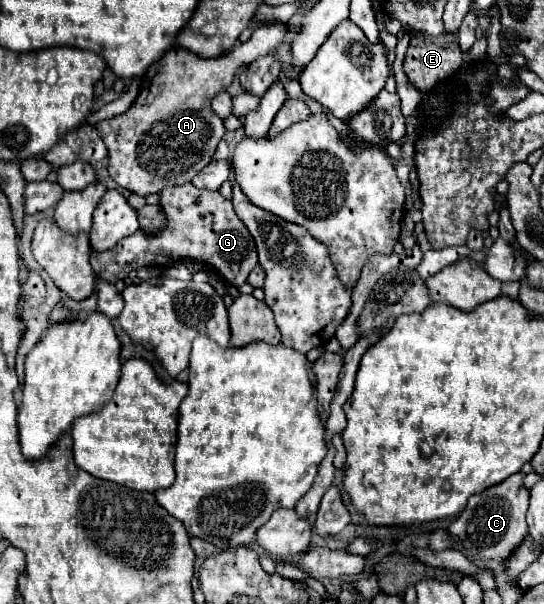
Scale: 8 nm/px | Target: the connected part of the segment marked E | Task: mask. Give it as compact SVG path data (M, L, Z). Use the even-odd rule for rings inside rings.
M451 31L437 37L411 33L403 69L417 89L433 89L463 65L463 49Z

